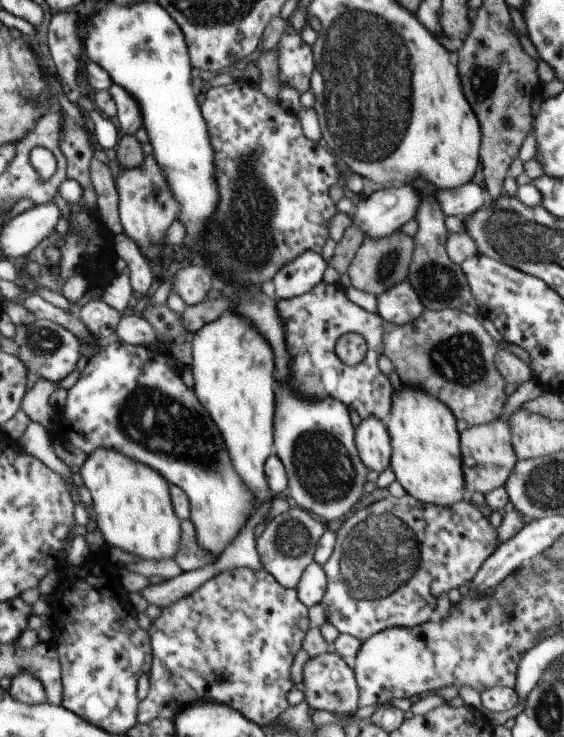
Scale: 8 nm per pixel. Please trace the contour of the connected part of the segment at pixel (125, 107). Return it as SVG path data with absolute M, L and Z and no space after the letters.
M112 85L108 88L108 93L112 96L116 107L118 122L120 122L120 130L118 132L126 132L126 134L132 134L132 132L138 132L144 124L142 120L142 110L136 102L136 98L118 85Z

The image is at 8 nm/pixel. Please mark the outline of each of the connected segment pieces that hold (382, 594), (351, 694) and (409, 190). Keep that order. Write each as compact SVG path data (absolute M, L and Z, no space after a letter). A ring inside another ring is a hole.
M412 495L379 500L344 518L337 531L335 549L323 564L327 589L320 604L340 633L348 633L364 642L372 635L392 627L413 627L435 617L436 602L443 592L471 581L484 561L497 549L499 536L489 520L469 499L451 507L429 505Z
M330 650L310 659L303 666L302 692L305 701L314 710L327 710L334 715L354 715L359 706L359 688L353 667L338 653Z
M412 185L384 187L369 197L362 196L360 203L356 205L356 218L352 221L365 232L366 237L380 238L391 235L417 215L421 203L421 192L417 190L418 188Z

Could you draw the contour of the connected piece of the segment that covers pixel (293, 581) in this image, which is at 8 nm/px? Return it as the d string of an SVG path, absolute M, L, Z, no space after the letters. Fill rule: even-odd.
M302 507L289 508L267 522L262 536L256 540L261 564L287 589L296 589L304 570L314 562L320 537L327 529L317 517Z

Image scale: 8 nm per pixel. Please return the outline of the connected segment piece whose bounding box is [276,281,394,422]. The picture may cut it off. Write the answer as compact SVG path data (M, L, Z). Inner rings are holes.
M324 281L306 294L276 301L278 315L283 323L287 351L291 356L290 386L300 395L297 397L308 400L333 398L345 404L349 411L356 410L362 419L375 416L382 422L386 422L389 419L394 390L388 377L378 368L378 361L383 353L383 318L378 313L368 312L351 302L340 284L331 285ZM348 332L361 334L368 343L367 355L355 366L344 364L334 352L336 340Z

